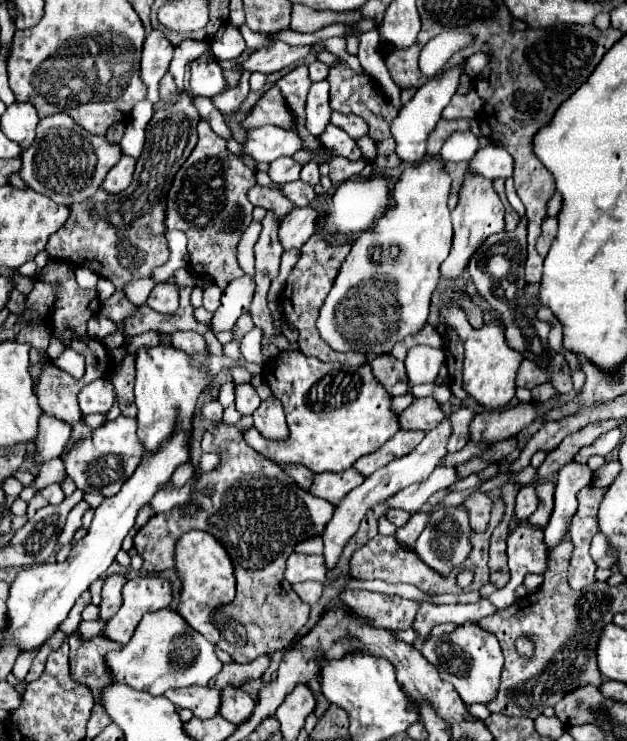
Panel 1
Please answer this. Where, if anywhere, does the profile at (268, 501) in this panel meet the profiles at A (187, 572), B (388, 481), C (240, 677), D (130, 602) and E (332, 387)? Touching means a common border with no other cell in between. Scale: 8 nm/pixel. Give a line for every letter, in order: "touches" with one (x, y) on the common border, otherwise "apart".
A: touches (224, 550)
B: touches (329, 520)
C: touches (250, 661)
D: touches (148, 574)
E: touches (256, 449)

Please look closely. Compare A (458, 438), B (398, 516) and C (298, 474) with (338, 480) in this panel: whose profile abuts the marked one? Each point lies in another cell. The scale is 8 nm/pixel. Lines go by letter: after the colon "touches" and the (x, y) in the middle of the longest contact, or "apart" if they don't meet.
A: apart
B: apart
C: touches (312, 482)

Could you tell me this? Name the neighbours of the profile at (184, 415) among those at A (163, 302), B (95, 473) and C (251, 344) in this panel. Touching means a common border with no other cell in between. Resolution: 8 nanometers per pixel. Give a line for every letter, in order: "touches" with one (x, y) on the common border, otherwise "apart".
A: apart
B: touches (138, 437)
C: touches (253, 362)

